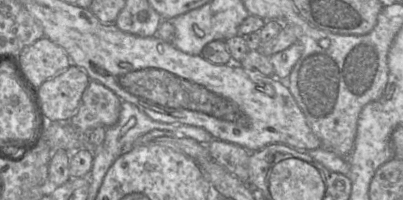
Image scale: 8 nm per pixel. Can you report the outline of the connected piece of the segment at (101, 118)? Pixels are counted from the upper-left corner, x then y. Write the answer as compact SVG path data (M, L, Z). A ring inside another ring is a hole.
M91 79L70 122L78 130L89 132L97 124L116 124L120 111L121 98L99 80Z

